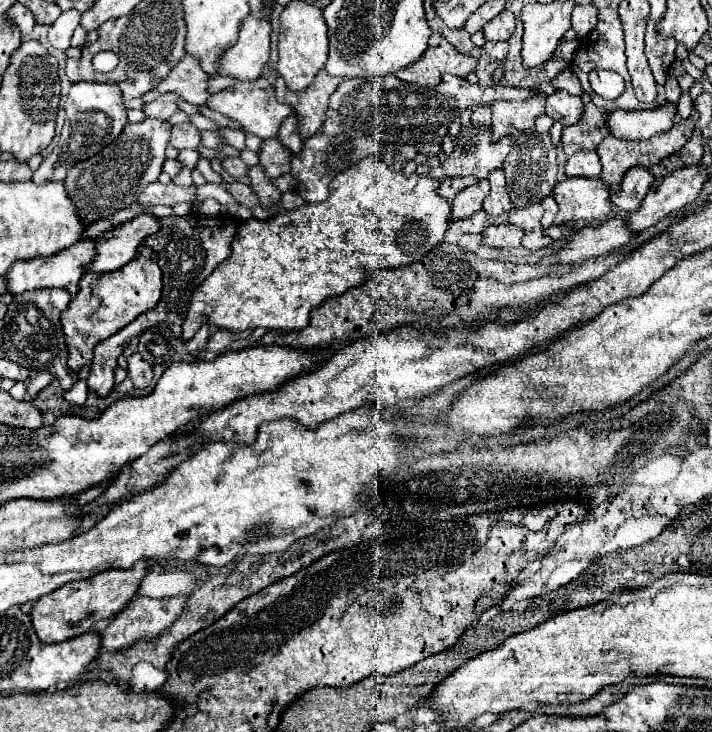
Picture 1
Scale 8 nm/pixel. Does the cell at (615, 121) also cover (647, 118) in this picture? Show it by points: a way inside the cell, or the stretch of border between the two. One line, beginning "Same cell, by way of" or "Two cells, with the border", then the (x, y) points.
Same cell, by way of (631, 122)

